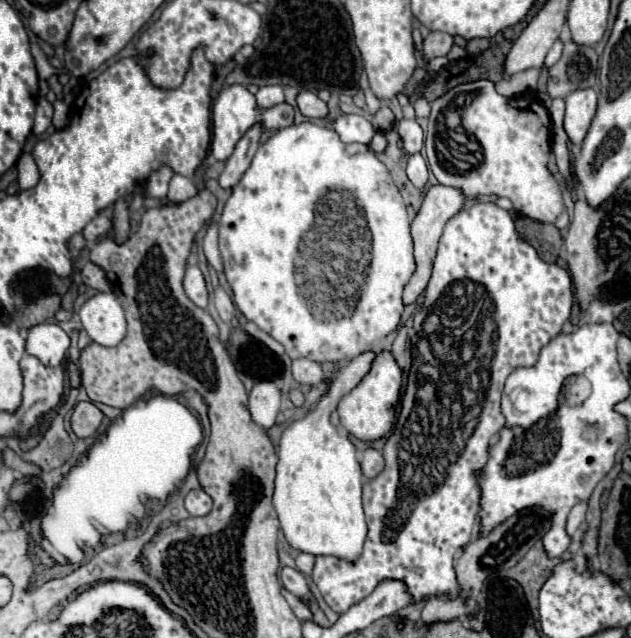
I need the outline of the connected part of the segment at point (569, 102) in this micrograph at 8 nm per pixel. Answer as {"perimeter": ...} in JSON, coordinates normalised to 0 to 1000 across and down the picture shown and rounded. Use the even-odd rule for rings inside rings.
{"perimeter":[[[918,139],[895,152],[895,205],[902,218],[914,227],[924,224],[933,196],[943,183],[946,171],[946,143],[943,139]]]}

